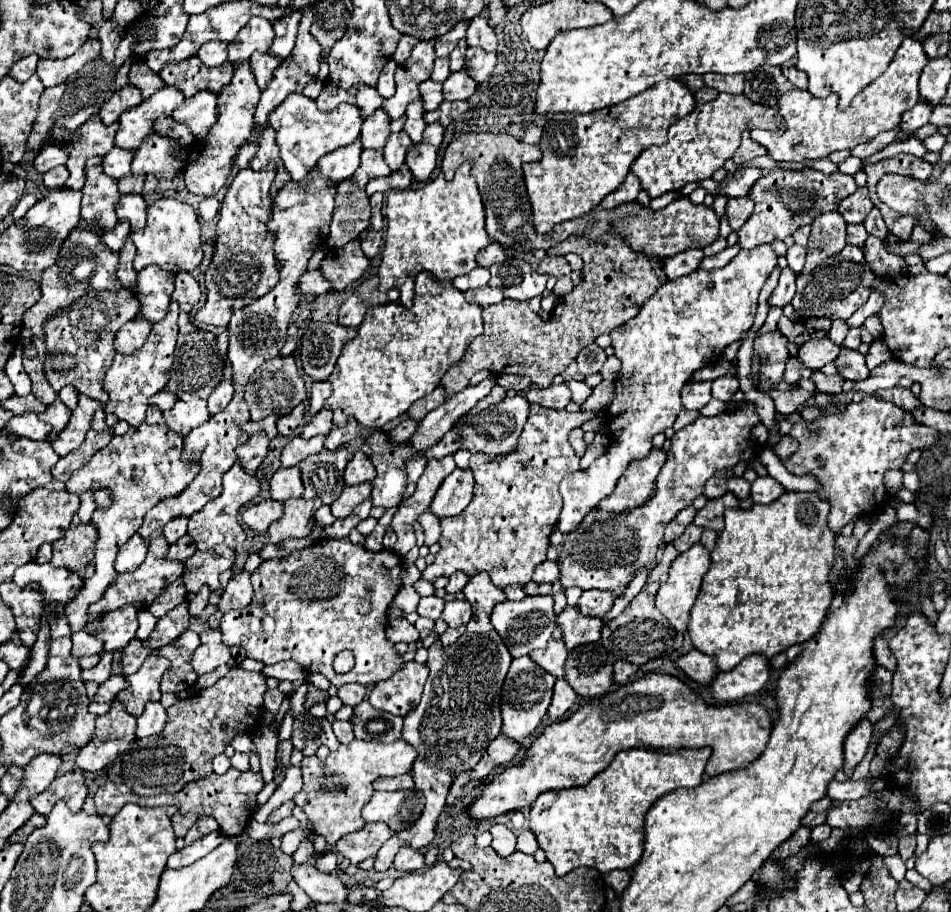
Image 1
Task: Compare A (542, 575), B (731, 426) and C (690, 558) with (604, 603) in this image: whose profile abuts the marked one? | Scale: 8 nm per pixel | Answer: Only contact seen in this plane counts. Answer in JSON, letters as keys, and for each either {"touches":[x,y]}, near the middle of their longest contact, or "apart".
{"A":"apart","B":{"touches":[601,589]},"C":"apart"}

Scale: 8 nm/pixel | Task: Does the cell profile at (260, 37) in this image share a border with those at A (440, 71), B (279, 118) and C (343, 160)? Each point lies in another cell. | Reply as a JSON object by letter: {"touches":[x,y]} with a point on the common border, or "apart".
{"A":"apart","B":"apart","C":"apart"}

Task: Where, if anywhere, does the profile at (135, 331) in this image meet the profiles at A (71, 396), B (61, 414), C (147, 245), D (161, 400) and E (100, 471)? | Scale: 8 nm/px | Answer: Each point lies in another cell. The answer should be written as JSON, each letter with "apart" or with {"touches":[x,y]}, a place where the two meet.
{"A":"apart","B":"apart","C":"apart","D":"apart","E":"apart"}

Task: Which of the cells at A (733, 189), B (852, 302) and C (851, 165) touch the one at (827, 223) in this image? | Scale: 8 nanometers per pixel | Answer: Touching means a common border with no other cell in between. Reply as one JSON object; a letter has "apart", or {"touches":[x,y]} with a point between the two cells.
{"A":"apart","B":{"touches":[823,259]},"C":"apart"}

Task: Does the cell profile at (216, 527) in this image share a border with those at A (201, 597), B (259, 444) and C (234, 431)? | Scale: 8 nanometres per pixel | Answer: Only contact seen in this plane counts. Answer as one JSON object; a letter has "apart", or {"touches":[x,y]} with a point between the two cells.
{"A":"apart","B":{"touches":[243,469]},"C":{"touches":[218,494]}}

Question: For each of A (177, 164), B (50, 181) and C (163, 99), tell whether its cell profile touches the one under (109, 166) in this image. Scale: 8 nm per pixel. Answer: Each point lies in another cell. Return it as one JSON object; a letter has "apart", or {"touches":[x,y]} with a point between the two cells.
{"A":{"touches":[131,161]},"B":"apart","C":{"touches":[124,148]}}

